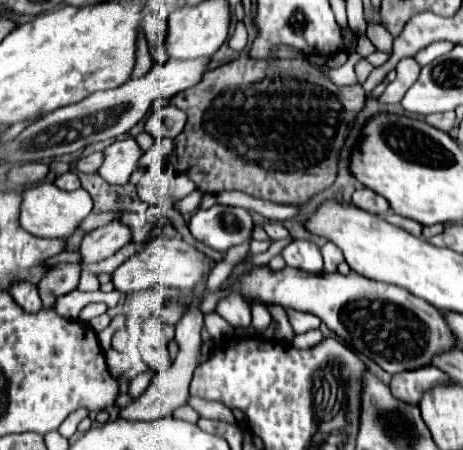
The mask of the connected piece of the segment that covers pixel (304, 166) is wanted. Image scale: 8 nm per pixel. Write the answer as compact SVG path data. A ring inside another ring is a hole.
M243 54L237 60L223 64L211 72L205 72L205 76L201 78L201 82L197 82L193 88L187 88L185 92L179 92L177 96L171 98L171 104L175 104L177 108L187 112L187 126L185 130L175 138L175 154L177 154L177 172L189 176L195 184L197 190L201 192L223 192L223 190L241 190L247 192L251 196L257 198L265 198L271 202L283 202L283 204L305 204L305 200L309 200L311 196L323 192L325 188L329 188L335 178L337 178L337 162L341 156L341 150L345 146L345 140L355 124L355 114L361 108L353 108L353 112L349 112L349 116L345 116L345 120L341 120L341 108L345 108L345 104L341 104L341 100L337 100L337 96L333 96L333 92L337 92L337 86L323 76L323 72L311 64L305 58L297 58L297 60L253 60L251 56Z

